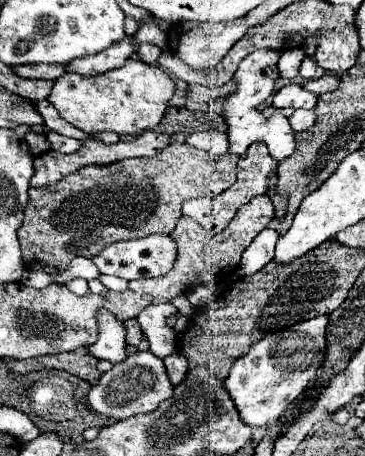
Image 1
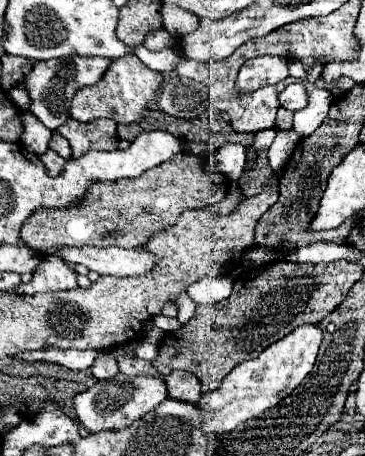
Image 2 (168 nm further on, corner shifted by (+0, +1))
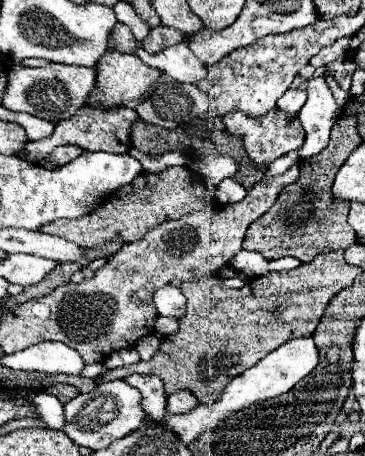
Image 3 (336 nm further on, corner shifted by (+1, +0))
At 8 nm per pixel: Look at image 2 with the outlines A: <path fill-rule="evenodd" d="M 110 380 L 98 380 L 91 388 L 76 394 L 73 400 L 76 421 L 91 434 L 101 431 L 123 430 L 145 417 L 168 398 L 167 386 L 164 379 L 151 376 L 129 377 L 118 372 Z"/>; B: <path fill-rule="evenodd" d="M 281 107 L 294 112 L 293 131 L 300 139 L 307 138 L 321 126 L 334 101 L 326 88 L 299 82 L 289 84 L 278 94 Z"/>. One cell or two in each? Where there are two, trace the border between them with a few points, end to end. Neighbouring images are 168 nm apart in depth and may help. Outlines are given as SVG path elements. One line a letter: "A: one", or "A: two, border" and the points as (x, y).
A: one
B: two, border (304, 85), (307, 102), (303, 107), (294, 112)

